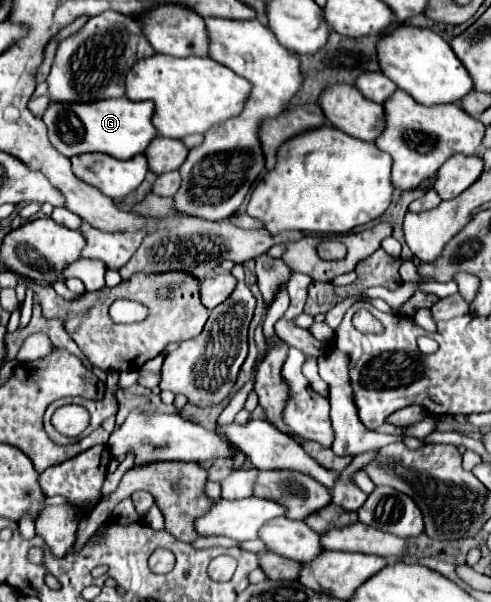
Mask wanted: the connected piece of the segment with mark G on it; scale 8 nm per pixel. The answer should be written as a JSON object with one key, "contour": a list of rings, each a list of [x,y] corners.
{"contour":[[[111,98],[97,102],[49,102],[43,112],[47,136],[51,146],[63,156],[77,156],[83,152],[103,152],[115,158],[131,158],[143,154],[149,142],[157,136],[153,124],[153,102],[133,102],[129,98]]]}

